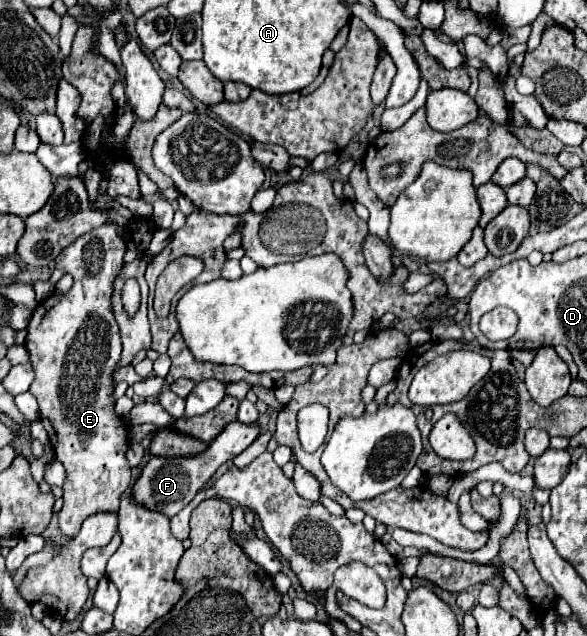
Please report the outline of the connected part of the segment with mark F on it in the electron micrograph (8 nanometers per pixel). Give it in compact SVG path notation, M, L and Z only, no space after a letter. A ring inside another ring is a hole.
M229 422L221 434L217 434L205 452L195 454L191 458L159 458L159 456L151 456L149 462L145 464L145 468L141 470L139 478L135 480L135 484L131 486L131 498L145 506L147 510L157 510L161 514L165 514L167 518L173 518L179 510L183 510L193 498L195 494L209 482L209 478L215 474L215 470L225 464L227 460L235 458L237 454L241 454L255 438L259 436L259 428L255 424L241 424L241 422Z

